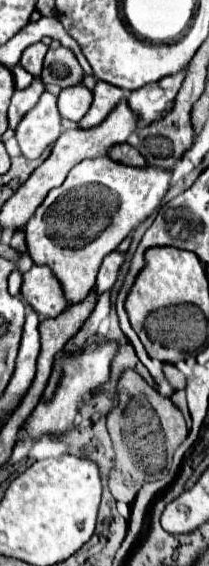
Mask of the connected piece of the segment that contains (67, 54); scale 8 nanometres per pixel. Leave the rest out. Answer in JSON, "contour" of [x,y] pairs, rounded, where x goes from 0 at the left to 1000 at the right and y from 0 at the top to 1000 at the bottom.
{"contour":[[[316,83],[287,87],[230,87],[211,104],[211,122],[191,140],[211,147],[268,147],[287,154],[344,154],[373,150],[402,136],[402,125],[354,101],[354,94]]]}

